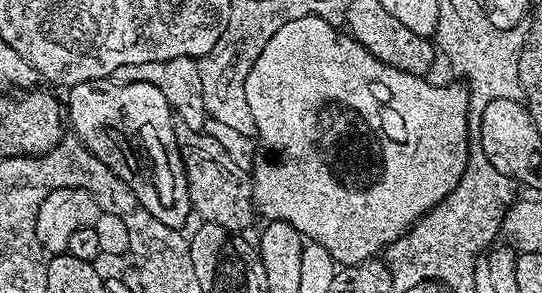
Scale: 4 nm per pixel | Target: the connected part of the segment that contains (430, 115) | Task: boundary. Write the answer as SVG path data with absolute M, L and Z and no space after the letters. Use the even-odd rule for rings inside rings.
M319 16L292 19L291 22L280 27L280 31L276 31L272 35L272 39L268 39L264 51L260 51L260 59L256 59L256 63L253 64L250 81L254 82L254 105L252 107L256 107L256 109L250 109L250 113L256 119L257 140L262 141L263 147L266 148L266 154L255 163L254 169L252 168L254 208L261 216L263 213L266 221L292 223L292 227L296 227L296 231L300 231L303 238L324 247L324 251L328 251L339 266L355 265L361 261L377 258L393 241L403 237L425 213L435 209L441 203L442 198L454 190L454 185L460 183L460 179L464 175L466 160L470 158L471 134L470 90L466 88L465 84L433 85L426 77L417 77L411 73L400 71L396 67L388 67L388 63L376 59L376 55L369 53L355 37L350 36L349 32L343 31L339 26L328 24ZM326 97L342 97L342 101L350 101L350 105L358 105L358 109L362 109L362 113L366 113L366 117L370 117L370 125L374 125L374 129L378 129L378 133L382 133L382 145L386 145L386 177L382 177L380 183L369 183L365 186L366 189L349 189L346 186L349 184L332 179L330 173L326 173L326 169L322 169L322 161L318 161L318 153L314 153L314 109L318 109L318 105L322 105L322 101L326 101Z

